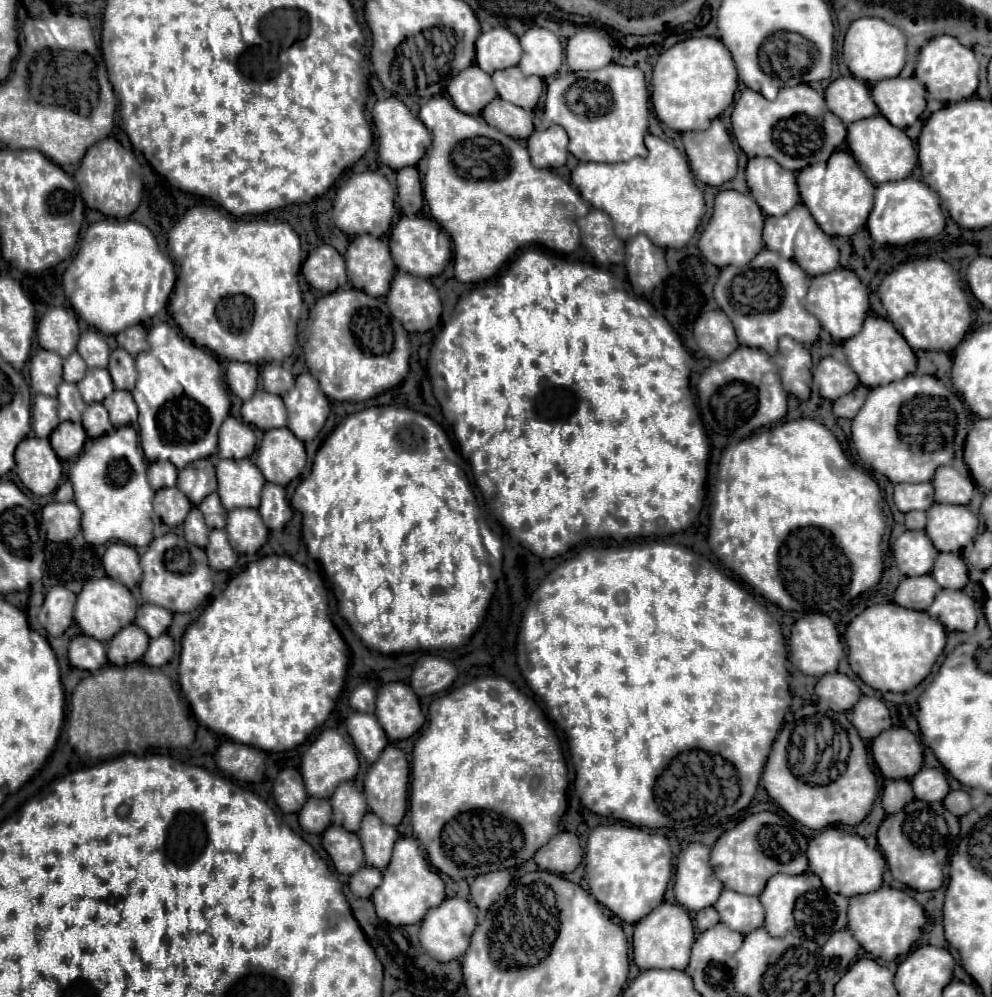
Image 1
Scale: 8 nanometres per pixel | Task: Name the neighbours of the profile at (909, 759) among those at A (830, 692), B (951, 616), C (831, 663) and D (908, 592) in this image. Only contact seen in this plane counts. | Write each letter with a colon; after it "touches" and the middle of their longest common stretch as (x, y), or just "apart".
A: apart
B: apart
C: apart
D: apart

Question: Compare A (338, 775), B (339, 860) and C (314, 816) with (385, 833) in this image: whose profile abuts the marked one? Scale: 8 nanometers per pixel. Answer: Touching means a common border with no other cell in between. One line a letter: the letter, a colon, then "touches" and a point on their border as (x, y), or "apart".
A: apart
B: touches (361, 846)
C: apart

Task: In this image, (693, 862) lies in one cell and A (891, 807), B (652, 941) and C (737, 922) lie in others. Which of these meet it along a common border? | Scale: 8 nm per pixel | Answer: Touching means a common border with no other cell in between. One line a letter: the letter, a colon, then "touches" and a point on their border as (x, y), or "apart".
A: apart
B: touches (684, 908)
C: touches (718, 897)

